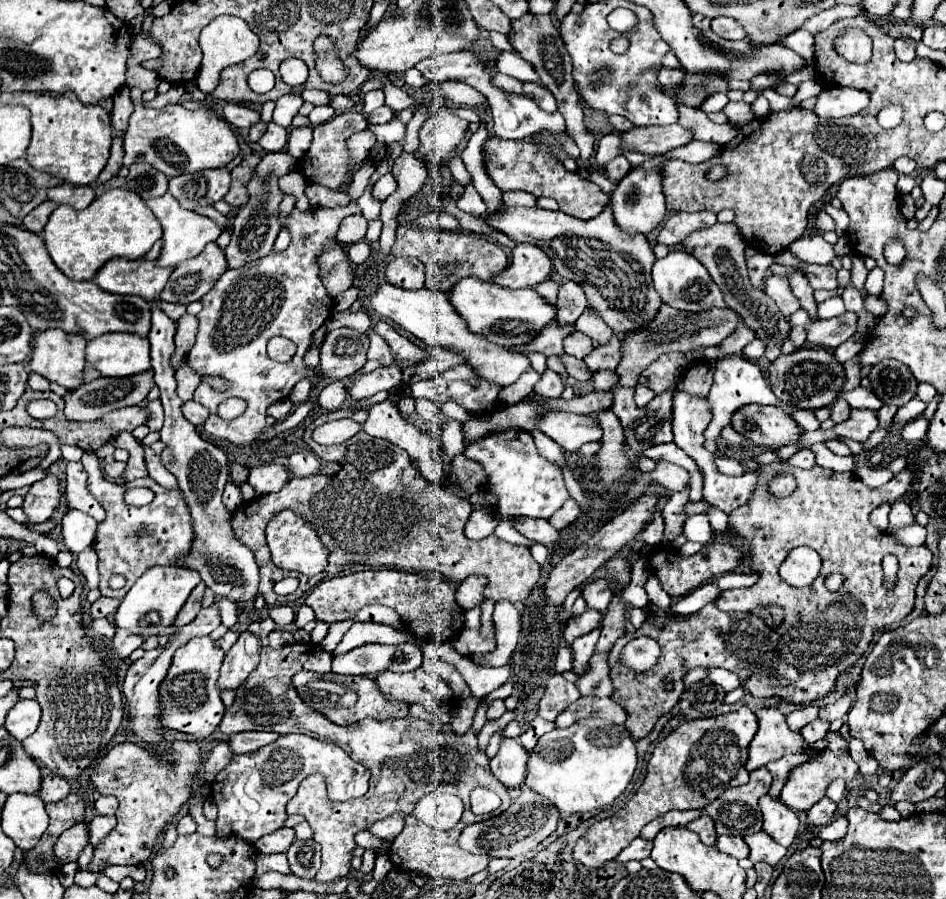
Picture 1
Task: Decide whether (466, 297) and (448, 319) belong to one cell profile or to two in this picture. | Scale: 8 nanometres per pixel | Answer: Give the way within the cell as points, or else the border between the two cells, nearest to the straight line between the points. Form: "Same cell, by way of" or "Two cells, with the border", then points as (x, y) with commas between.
Two cells, with the border (447, 294), (449, 301), (455, 306), (456, 312), (467, 321), (469, 329), (473, 333), (481, 334), (487, 337), (491, 343), (510, 349)

